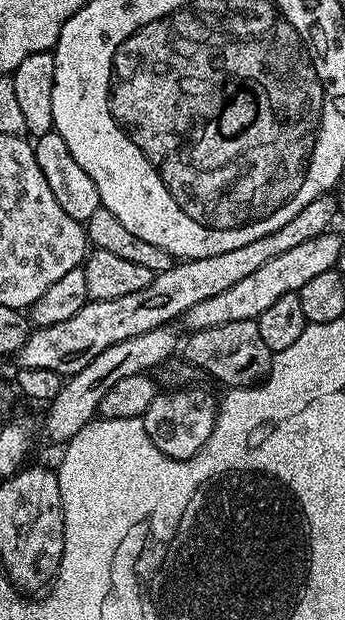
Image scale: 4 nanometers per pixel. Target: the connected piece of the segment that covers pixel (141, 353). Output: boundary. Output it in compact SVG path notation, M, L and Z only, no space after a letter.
M166 325L156 327L147 333L139 333L139 337L127 337L127 341L119 341L119 345L111 345L111 349L103 349L91 365L79 369L79 373L68 376L62 382L59 393L48 404L49 412L45 415L45 427L43 423L43 435L53 443L64 445L79 433L88 423L92 423L103 397L107 397L107 392L117 384L123 381L123 377L140 375L148 372L149 367L157 367L160 363L165 363L173 355L173 350L178 350L179 339L173 332L172 326Z

